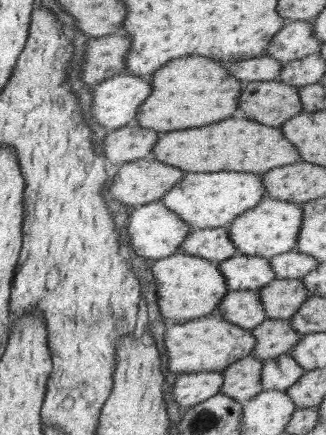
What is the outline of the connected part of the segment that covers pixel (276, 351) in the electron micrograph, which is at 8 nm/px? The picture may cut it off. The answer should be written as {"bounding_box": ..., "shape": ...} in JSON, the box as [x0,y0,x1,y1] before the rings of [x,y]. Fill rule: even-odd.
{"bounding_box":[251,318,302,361],"shape":[[[269,318],[252,330],[252,335],[254,336],[255,344],[251,351],[251,355],[260,361],[290,353],[292,347],[297,345],[302,337],[302,335],[298,334],[296,330],[292,328],[292,323],[290,323],[289,320]]]}

